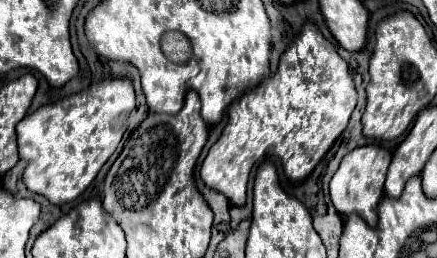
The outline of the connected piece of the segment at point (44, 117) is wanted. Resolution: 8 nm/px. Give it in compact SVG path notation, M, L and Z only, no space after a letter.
M114 78L114 80L94 82L90 88L74 96L68 96L60 102L44 104L36 112L20 120L16 126L16 138L18 138L20 158L28 162L22 174L22 180L28 186L28 190L46 196L52 204L64 204L78 198L92 184L92 180L106 164L106 160L114 154L116 146L122 140L122 134L126 132L126 122L132 110L134 110L132 82L128 78Z

